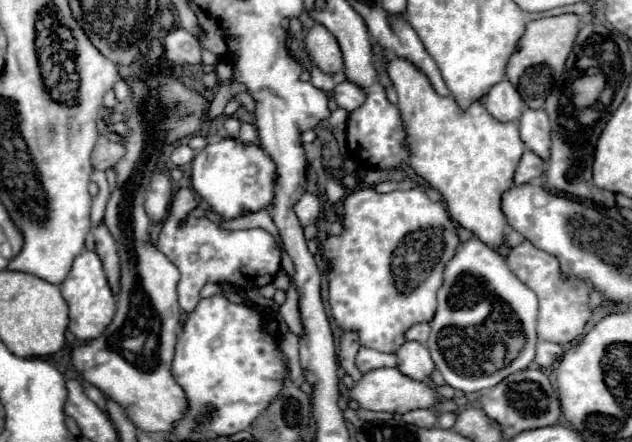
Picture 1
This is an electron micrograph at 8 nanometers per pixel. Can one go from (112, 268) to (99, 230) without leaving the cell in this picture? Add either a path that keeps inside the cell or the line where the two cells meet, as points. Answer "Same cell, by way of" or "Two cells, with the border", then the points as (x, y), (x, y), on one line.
Same cell, by way of (110, 249)

